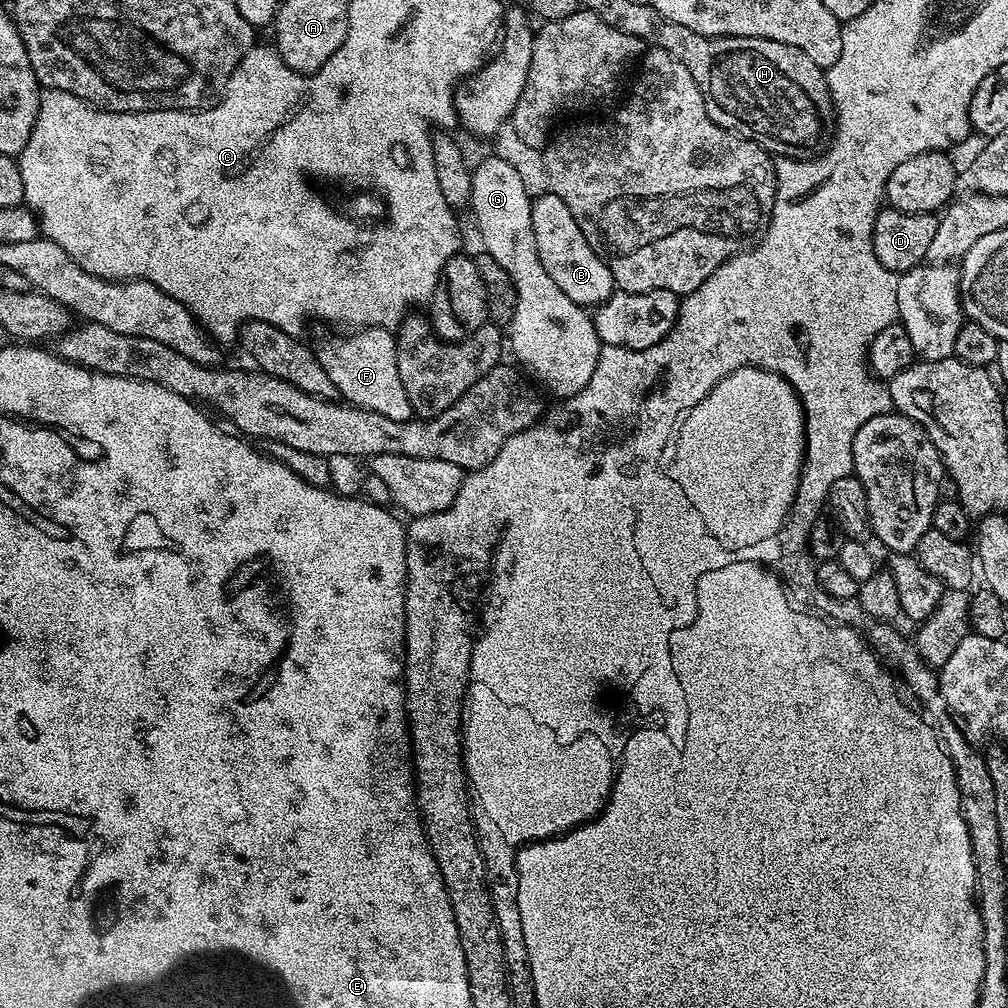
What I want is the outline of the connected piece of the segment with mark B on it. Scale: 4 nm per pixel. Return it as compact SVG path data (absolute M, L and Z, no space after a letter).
M546 191L532 201L532 221L534 222L534 242L538 246L538 258L542 258L542 266L546 266L546 274L558 282L558 290L566 294L566 298L581 306L599 306L612 295L614 285L612 275L598 258L598 254L586 242L586 234L574 222L574 214L570 214L570 206L558 198L558 194Z

